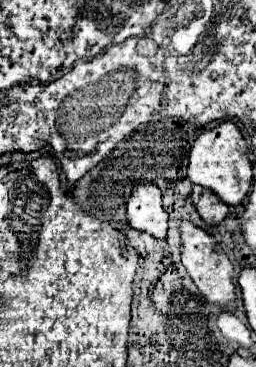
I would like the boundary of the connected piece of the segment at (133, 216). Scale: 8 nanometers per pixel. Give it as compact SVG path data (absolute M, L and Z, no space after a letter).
M138 185L132 191L126 211L130 227L142 233L150 233L156 239L166 239L168 213L162 207L160 189L156 185Z

